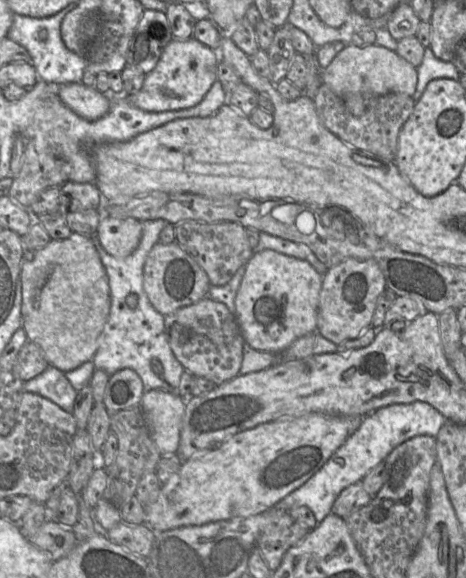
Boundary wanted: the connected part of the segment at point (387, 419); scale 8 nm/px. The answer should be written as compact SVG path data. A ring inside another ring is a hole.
M426 402L393 404L373 411L364 417L359 428L333 453L327 462L303 485L292 491L273 508L289 511L307 506L318 522L331 513L331 508L341 491L361 481L376 465L403 442L420 435L436 437L446 418Z

